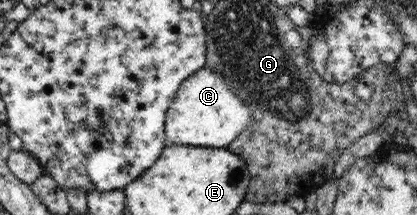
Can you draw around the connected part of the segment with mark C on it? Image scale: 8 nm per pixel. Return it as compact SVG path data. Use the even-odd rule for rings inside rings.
M203 68L180 84L167 111L165 132L170 144L226 147L246 129L248 122L248 107L240 96L236 95L222 75Z

